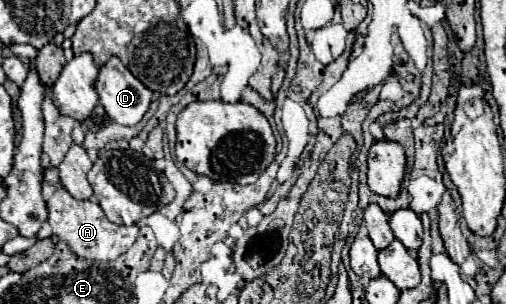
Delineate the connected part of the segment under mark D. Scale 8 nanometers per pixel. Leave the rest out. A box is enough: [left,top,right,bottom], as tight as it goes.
[94,57,152,125]

